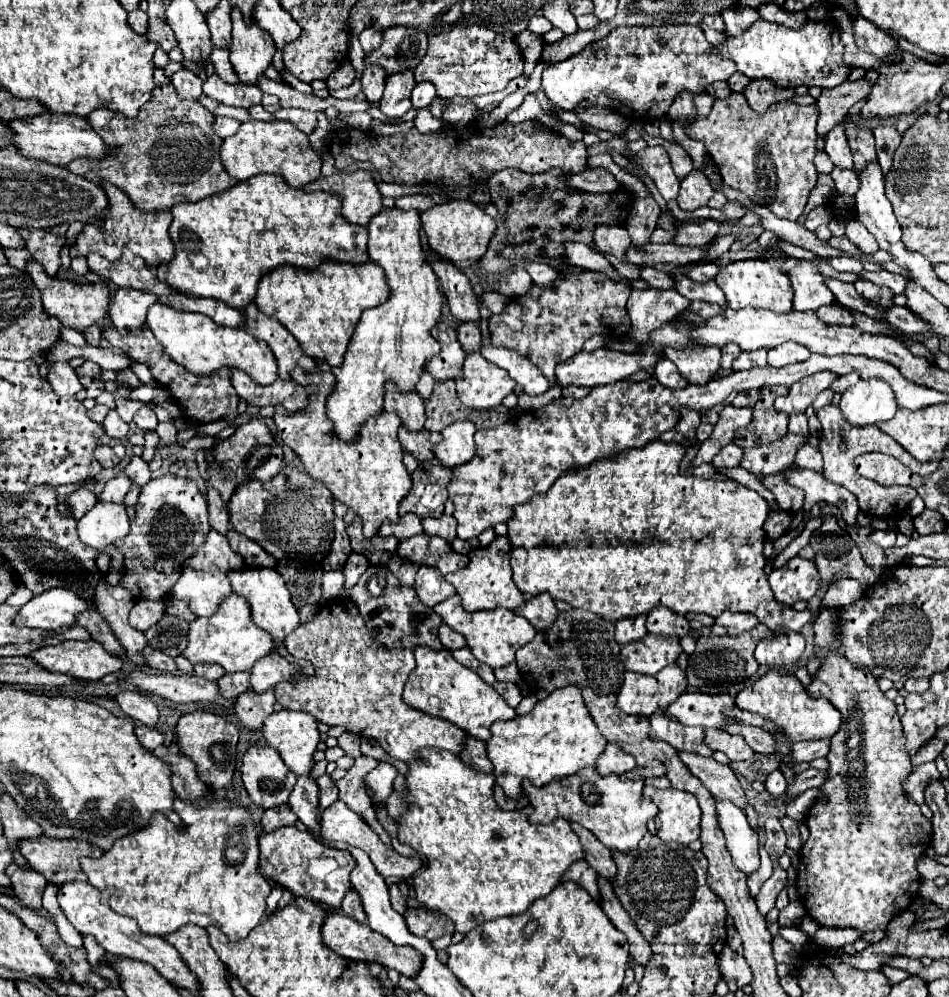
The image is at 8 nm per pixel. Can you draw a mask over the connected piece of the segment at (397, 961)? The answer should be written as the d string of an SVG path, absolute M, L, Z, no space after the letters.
M328 911L326 913L326 919L322 923L322 939L334 953L338 953L346 959L374 961L374 963L380 963L388 969L396 969L398 973L408 975L408 977L414 977L414 973L422 965L422 955L418 951L414 951L410 945L402 945L402 947L394 945L386 937L382 937L380 933L374 933L368 925L360 925L352 917L348 917L340 911Z

